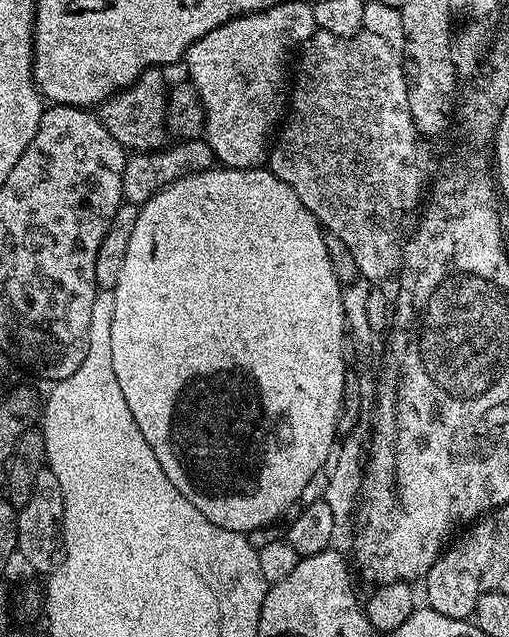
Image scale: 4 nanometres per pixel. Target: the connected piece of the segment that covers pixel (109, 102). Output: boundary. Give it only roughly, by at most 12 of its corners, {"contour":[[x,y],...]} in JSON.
{"contour":[[162,68],[97,107],[128,151],[168,144]]}

